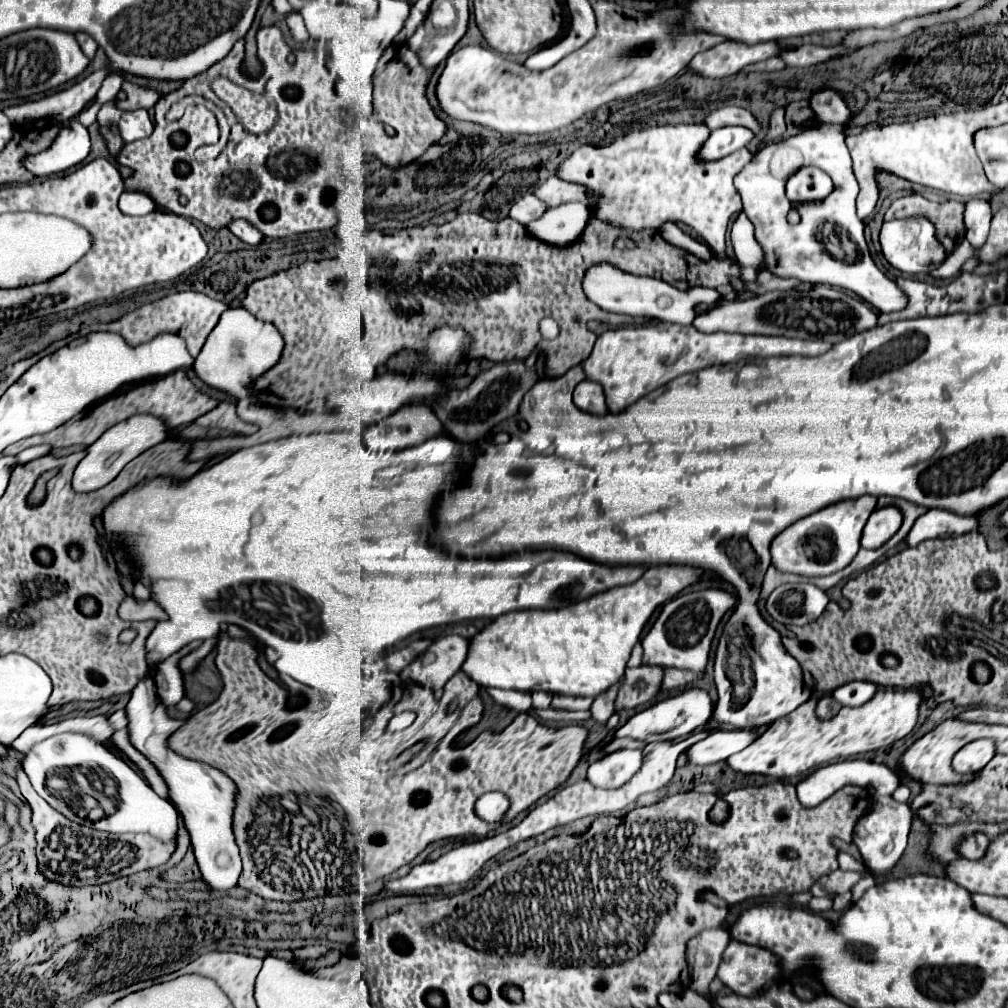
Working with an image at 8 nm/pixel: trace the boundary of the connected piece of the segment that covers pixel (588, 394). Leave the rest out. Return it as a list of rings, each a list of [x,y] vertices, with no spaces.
[[[582,380],[576,390],[574,390],[574,404],[580,410],[592,412],[592,414],[606,414],[606,400],[604,400],[604,390],[600,384],[592,380]]]

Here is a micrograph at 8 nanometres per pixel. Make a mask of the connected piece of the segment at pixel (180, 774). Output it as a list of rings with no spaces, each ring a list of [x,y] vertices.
[[[146,676],[130,692],[130,700],[126,704],[128,738],[132,746],[140,754],[144,754],[158,770],[158,774],[164,778],[164,784],[168,788],[168,800],[176,808],[178,816],[182,816],[184,826],[190,834],[190,844],[192,844],[202,880],[210,884],[210,888],[214,890],[230,890],[236,886],[242,872],[238,846],[234,844],[234,834],[232,834],[232,810],[234,810],[236,788],[230,782],[230,778],[224,776],[224,772],[196,760],[180,758],[178,754],[172,754],[168,746],[164,746],[168,736],[176,728],[180,728],[182,720],[168,718],[154,690],[156,688],[152,678]]]

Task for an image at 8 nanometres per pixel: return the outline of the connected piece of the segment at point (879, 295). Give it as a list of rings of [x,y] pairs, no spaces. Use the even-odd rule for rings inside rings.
[[[820,88],[812,92],[810,106],[816,114],[818,126],[808,128],[788,140],[766,144],[762,150],[754,154],[752,162],[748,162],[748,166],[744,166],[744,170],[734,178],[734,184],[742,196],[744,212],[754,224],[754,238],[764,252],[764,258],[758,270],[768,270],[778,278],[796,278],[800,282],[810,282],[810,284],[820,282],[820,284],[852,290],[854,294],[862,296],[866,302],[870,302],[880,312],[902,310],[906,302],[904,292],[892,280],[888,280],[872,262],[866,240],[864,240],[864,224],[856,216],[858,186],[852,174],[850,152],[844,142],[844,126],[852,118],[852,112],[848,110],[840,92],[832,88]],[[802,166],[816,166],[832,178],[834,190],[826,198],[828,206],[798,206],[798,204],[788,202],[784,194],[786,180]],[[792,208],[798,210],[800,214],[798,224],[788,224],[786,220]],[[828,218],[846,218],[848,238],[852,238],[852,242],[856,244],[858,258],[854,262],[842,262],[830,256],[824,244],[816,240],[816,232],[822,228],[822,224]]]

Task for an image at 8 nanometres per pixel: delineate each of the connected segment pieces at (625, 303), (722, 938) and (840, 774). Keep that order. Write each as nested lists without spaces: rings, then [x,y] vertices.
[[[598,262],[592,264],[582,278],[582,290],[590,302],[600,306],[606,312],[614,314],[628,314],[628,316],[644,316],[644,318],[656,318],[664,322],[674,322],[674,324],[692,324],[696,318],[696,306],[702,302],[711,305],[716,304],[721,295],[715,289],[694,287],[688,290],[678,290],[672,284],[652,278],[652,276],[636,276],[622,272],[610,262]]]
[[[722,928],[716,930],[702,930],[698,936],[694,936],[688,942],[686,958],[692,972],[692,984],[690,988],[698,990],[702,996],[712,998],[708,992],[708,984],[714,980],[722,952],[726,950],[730,938],[728,932]]]
[[[846,760],[846,762],[838,762],[838,764],[830,764],[824,768],[818,768],[816,772],[812,772],[810,776],[806,776],[802,782],[798,782],[796,790],[798,790],[798,800],[806,806],[818,806],[820,802],[824,802],[824,798],[832,796],[836,790],[840,790],[846,784],[856,784],[862,788],[870,788],[876,794],[892,794],[898,786],[898,776],[884,764],[876,764],[876,762],[868,762],[868,760]]]

